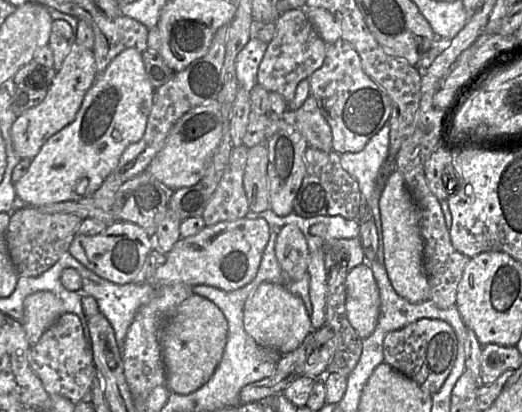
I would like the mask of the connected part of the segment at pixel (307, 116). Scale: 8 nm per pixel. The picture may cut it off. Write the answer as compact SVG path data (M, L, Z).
M312 95L297 110L287 109L278 116L269 114L267 139L284 129L297 130L311 147L325 152L333 150L331 128Z

